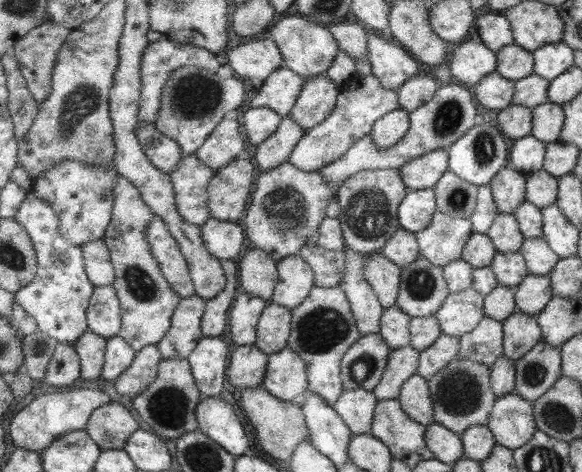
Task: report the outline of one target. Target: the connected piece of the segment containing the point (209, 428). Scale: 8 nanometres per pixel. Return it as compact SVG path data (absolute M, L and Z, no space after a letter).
M205 396L197 408L199 429L224 446L234 456L245 455L250 448L248 432L240 422L234 406L222 398Z

